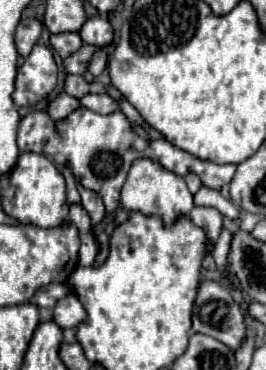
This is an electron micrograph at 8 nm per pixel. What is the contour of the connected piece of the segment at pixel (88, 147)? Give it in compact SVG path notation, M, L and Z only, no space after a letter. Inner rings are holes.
M86 107L74 109L68 117L60 121L52 121L46 111L30 111L20 121L18 147L20 151L44 153L54 163L68 165L72 175L80 181L82 187L102 197L108 213L114 213L118 209L120 189L126 181L126 173L130 171L130 165L138 157L150 157L152 161L158 161L158 165L162 165L166 171L178 173L180 177L196 173L202 179L202 183L210 189L220 189L222 185L230 183L236 171L236 165L216 165L212 161L202 161L186 151L180 151L166 139L142 139L140 135L136 135L130 119L122 111L100 115Z

